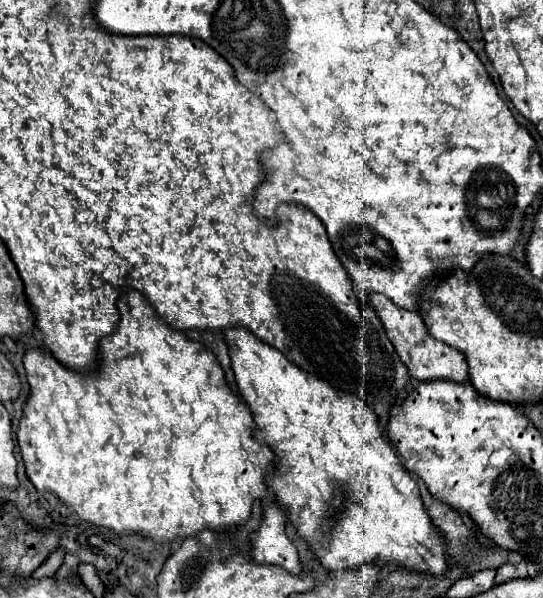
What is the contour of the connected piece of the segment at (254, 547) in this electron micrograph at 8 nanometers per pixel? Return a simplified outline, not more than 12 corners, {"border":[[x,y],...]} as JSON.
{"border":[[124,290],[100,372],[24,356],[26,476],[158,544],[302,560],[214,354]]}

